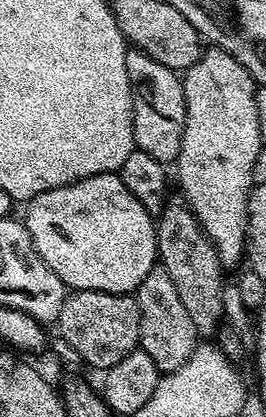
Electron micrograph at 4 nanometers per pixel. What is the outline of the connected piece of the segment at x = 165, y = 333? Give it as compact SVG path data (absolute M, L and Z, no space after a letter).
M157 266L142 278L135 293L138 314L140 315L140 343L139 351L150 354L158 366L161 374L178 370L186 358L196 348L198 335L193 322L190 322L189 312L182 306L178 293L174 290L174 284L166 270Z

